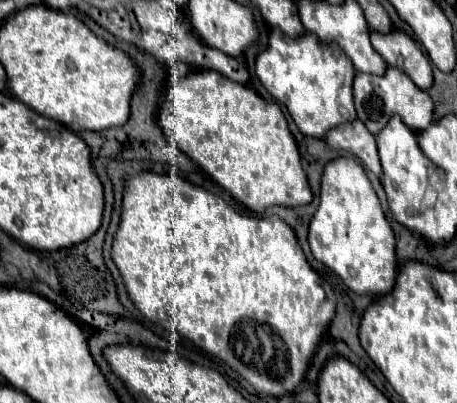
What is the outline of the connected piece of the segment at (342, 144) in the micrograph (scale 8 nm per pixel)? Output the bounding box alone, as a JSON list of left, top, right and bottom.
[325,120,381,176]

